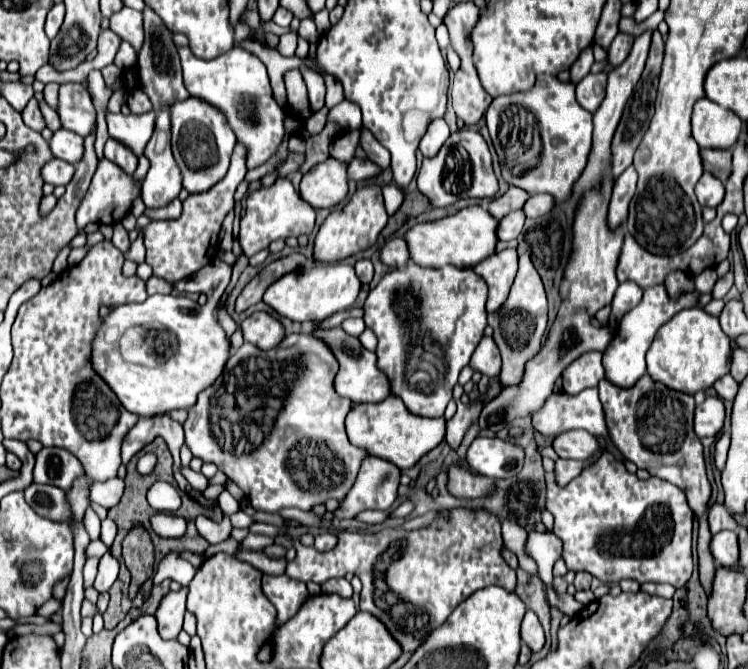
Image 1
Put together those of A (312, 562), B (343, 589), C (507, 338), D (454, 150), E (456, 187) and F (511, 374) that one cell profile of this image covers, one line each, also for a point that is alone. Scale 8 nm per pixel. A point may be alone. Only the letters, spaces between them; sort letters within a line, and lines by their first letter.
A
B
C F
D E

